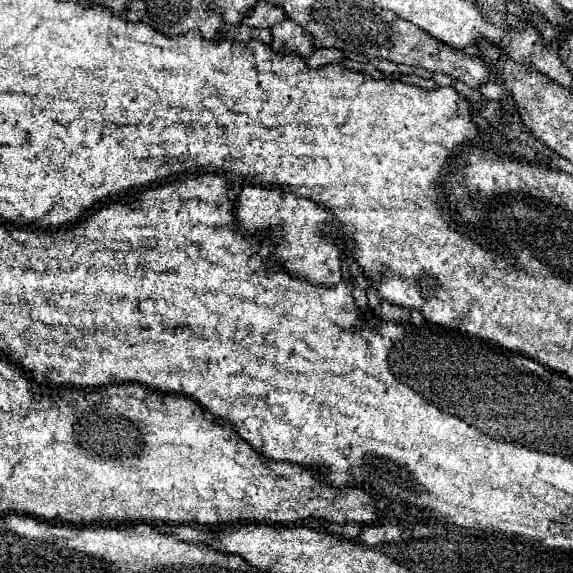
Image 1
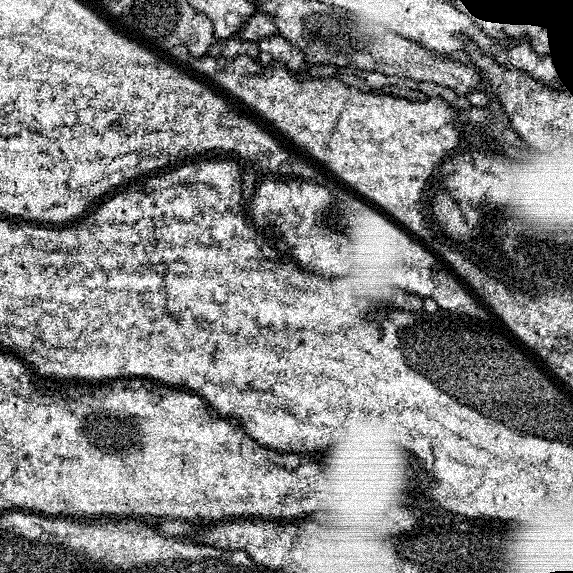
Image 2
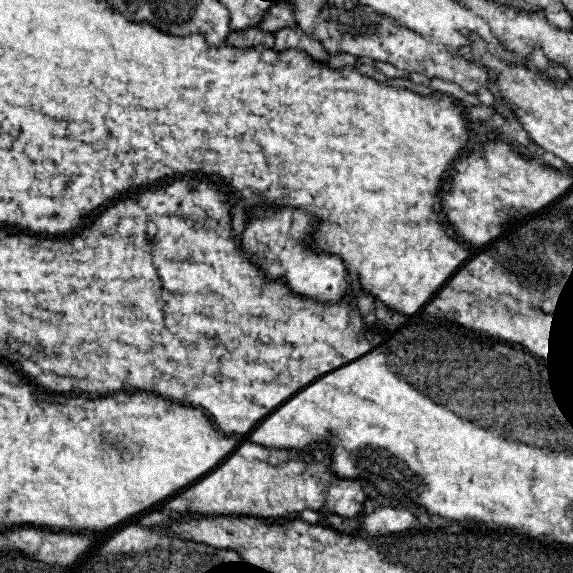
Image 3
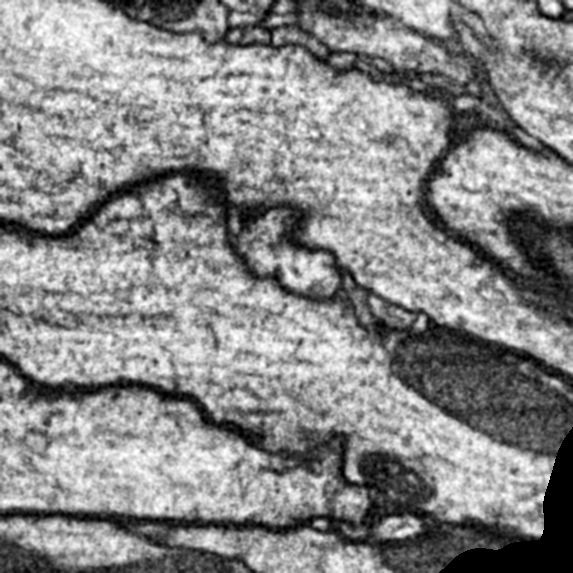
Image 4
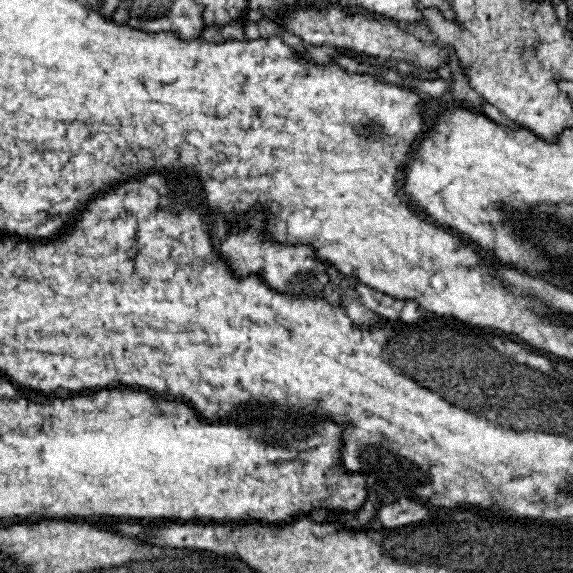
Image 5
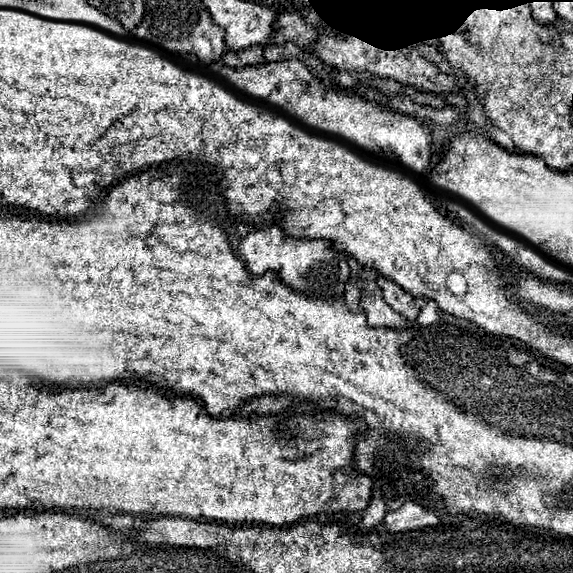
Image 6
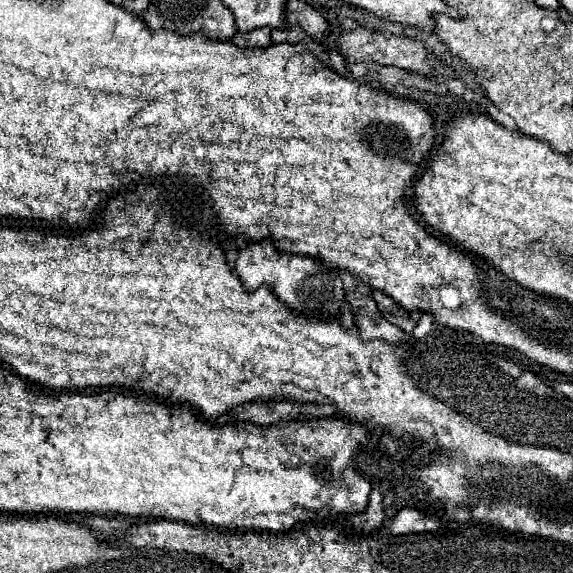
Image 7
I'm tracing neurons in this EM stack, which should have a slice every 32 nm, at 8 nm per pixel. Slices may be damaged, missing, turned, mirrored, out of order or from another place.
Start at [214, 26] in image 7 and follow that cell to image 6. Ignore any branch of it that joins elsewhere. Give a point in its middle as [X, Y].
[177, 22]

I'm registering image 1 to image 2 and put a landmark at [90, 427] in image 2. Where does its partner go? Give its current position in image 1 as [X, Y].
[86, 431]

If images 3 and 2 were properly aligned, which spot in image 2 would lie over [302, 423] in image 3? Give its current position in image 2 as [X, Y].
[317, 422]

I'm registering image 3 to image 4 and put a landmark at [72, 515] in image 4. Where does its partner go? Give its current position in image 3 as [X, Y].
[85, 530]

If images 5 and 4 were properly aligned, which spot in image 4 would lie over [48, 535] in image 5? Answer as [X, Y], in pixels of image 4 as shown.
[49, 530]

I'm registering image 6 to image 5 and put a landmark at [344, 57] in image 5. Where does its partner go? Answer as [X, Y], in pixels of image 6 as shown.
[364, 80]

